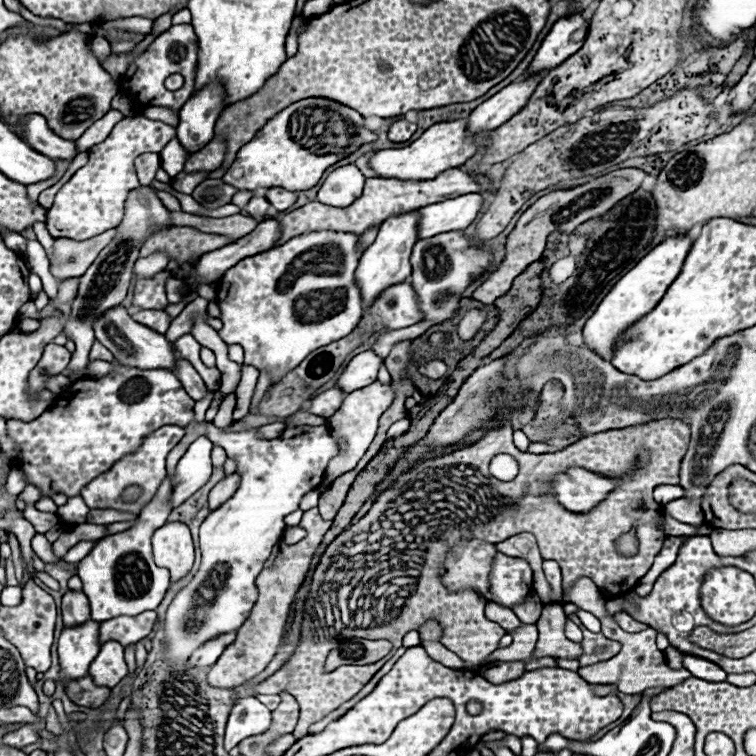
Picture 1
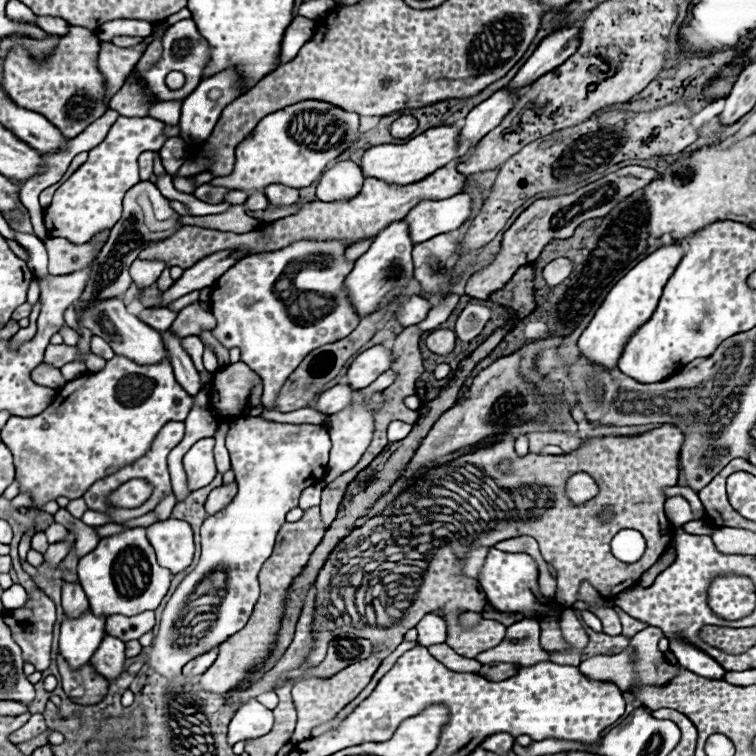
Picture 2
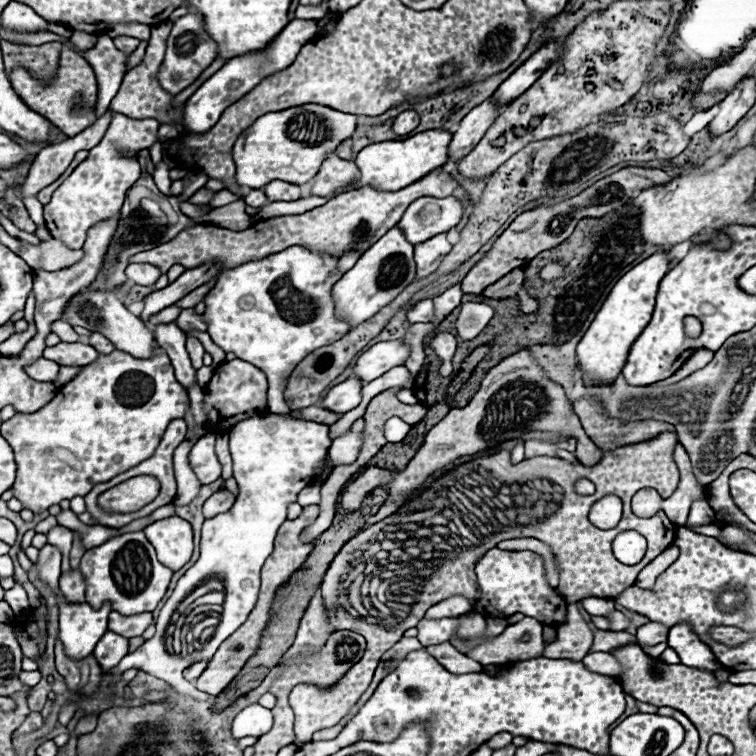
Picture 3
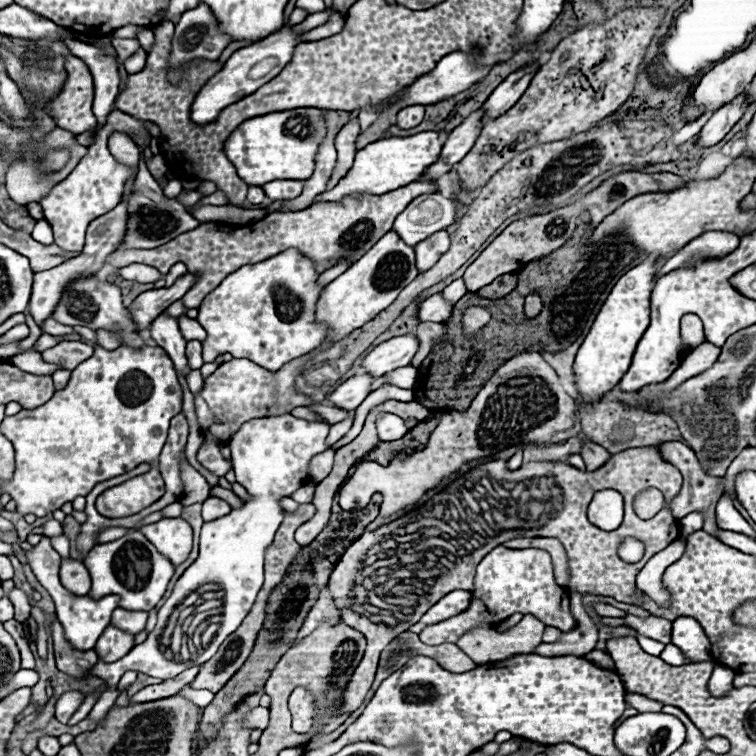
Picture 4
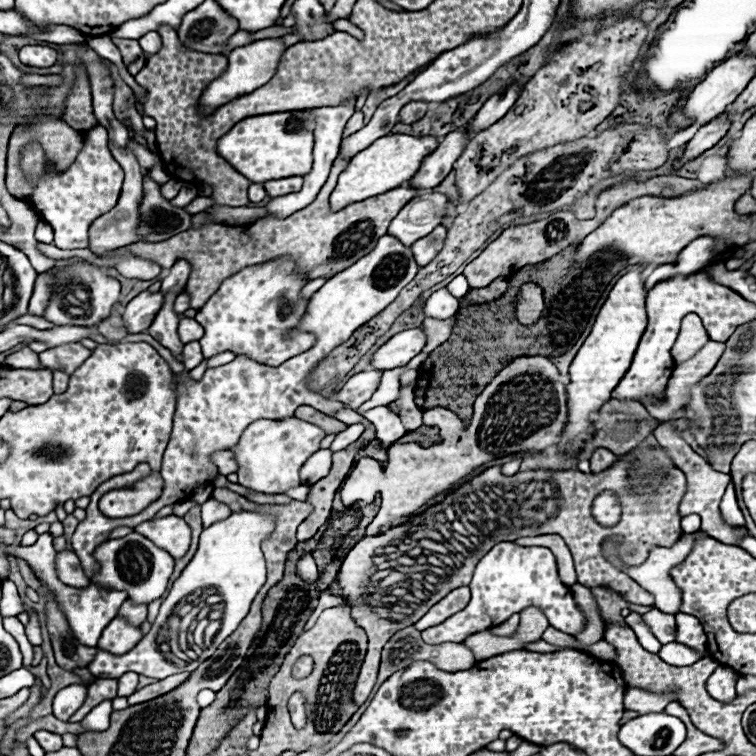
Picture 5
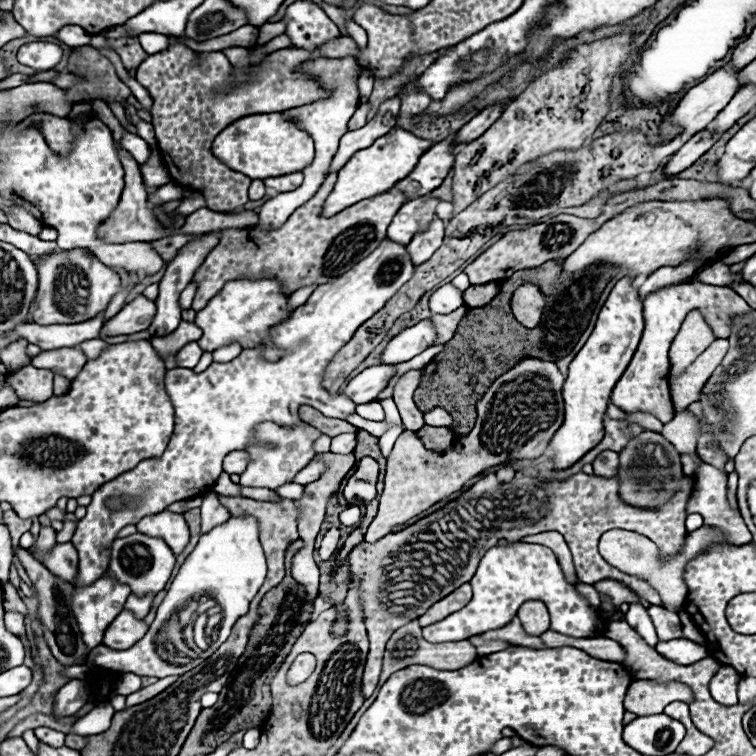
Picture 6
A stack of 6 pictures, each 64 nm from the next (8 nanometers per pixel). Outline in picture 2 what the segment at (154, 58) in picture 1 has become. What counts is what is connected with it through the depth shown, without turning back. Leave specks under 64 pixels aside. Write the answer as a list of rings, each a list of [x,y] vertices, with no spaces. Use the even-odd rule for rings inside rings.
[[[186,18],[186,20],[180,20],[176,24],[172,24],[168,28],[168,32],[164,34],[164,40],[162,40],[162,46],[164,46],[164,52],[162,52],[162,60],[150,68],[150,72],[146,72],[146,82],[152,86],[152,92],[158,92],[158,96],[162,96],[162,100],[180,100],[180,98],[186,98],[202,80],[202,70],[204,66],[208,64],[210,60],[210,46],[208,42],[200,36],[198,28],[196,28],[196,22],[192,18]],[[172,70],[178,70],[186,76],[186,82],[182,88],[178,90],[170,90],[166,86],[166,74],[172,72]]]

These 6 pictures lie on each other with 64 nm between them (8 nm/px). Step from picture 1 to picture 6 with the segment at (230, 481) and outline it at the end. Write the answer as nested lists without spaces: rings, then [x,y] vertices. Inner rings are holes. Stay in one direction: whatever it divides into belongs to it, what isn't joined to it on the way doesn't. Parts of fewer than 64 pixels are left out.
[[[210,492],[208,496],[202,498],[200,510],[202,510],[202,534],[210,532],[214,526],[218,526],[230,518],[228,510],[220,504],[216,492]]]

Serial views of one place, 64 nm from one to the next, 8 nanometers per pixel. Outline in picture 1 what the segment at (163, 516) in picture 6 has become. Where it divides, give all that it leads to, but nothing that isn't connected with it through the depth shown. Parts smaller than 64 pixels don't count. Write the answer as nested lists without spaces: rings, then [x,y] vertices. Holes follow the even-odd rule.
[[[166,522],[152,534],[154,560],[170,570],[172,582],[186,576],[194,564],[194,544],[190,528],[182,522]]]

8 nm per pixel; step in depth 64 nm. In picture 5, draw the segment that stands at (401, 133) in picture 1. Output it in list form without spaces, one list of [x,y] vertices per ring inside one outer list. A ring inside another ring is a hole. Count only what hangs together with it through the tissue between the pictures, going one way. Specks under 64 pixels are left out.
[[[414,100],[414,102],[408,102],[402,110],[400,110],[400,122],[406,122],[406,124],[412,124],[414,120],[420,120],[428,110],[428,104],[424,100]]]

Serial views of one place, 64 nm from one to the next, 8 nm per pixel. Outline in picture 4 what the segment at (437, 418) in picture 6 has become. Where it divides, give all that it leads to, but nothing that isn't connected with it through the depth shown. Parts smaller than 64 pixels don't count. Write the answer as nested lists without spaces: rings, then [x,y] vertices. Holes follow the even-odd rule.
[[[526,352],[502,364],[502,368],[498,368],[494,378],[486,382],[486,386],[478,392],[478,396],[472,400],[472,406],[464,414],[452,410],[452,412],[438,412],[438,416],[440,417],[438,428],[432,432],[430,442],[424,450],[414,450],[410,454],[400,452],[386,467],[372,460],[360,460],[354,468],[354,474],[340,488],[340,506],[344,510],[362,510],[370,504],[372,494],[379,492],[384,496],[384,502],[380,506],[380,516],[394,516],[398,512],[408,512],[420,504],[420,500],[428,494],[428,490],[434,490],[442,486],[446,480],[458,476],[460,466],[464,464],[494,456],[518,444],[558,444],[580,432],[580,418],[574,398],[566,394],[554,368],[538,352],[532,354]]]

